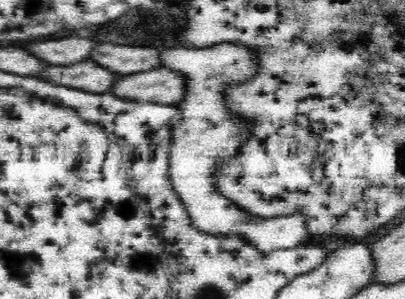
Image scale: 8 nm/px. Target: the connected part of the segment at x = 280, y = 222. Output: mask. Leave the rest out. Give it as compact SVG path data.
M220 43L212 48L173 48L161 50L161 66L183 74L185 97L177 105L183 113L173 119L173 145L169 177L179 199L185 203L193 225L203 233L241 235L261 253L271 253L281 247L295 247L307 239L303 213L263 219L249 215L239 205L221 197L217 191L215 173L223 159L233 159L253 133L253 125L245 117L231 113L223 91L227 85L239 85L259 73L255 54L243 44Z

